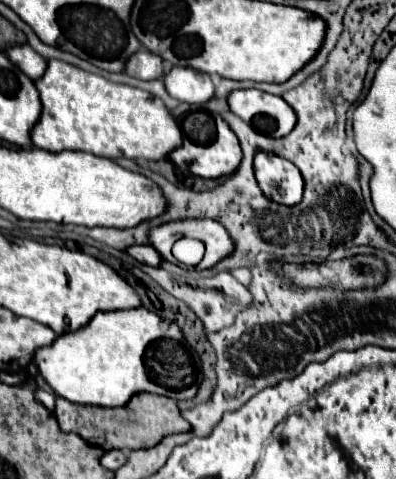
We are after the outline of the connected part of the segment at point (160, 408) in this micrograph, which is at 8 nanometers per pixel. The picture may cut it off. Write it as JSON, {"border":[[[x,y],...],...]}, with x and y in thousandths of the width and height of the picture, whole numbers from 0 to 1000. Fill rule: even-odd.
{"border":[[[346,820],[321,846],[295,850],[295,854],[260,854],[260,850],[230,850],[230,846],[194,850],[194,846],[144,829],[139,871],[154,883],[159,900],[189,900],[225,929],[250,929],[265,942],[376,937],[432,904],[482,900],[482,887],[457,871],[447,837],[437,837],[427,829],[396,829],[386,820]]]}

